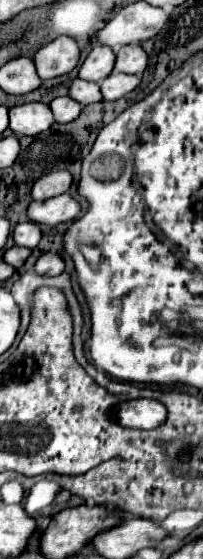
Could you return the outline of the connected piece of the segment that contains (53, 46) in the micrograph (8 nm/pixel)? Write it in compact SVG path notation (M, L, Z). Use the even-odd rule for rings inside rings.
M59 36L57 40L37 50L33 62L37 66L37 74L41 76L41 80L49 80L69 74L79 64L79 58L81 50L77 42L69 36Z

